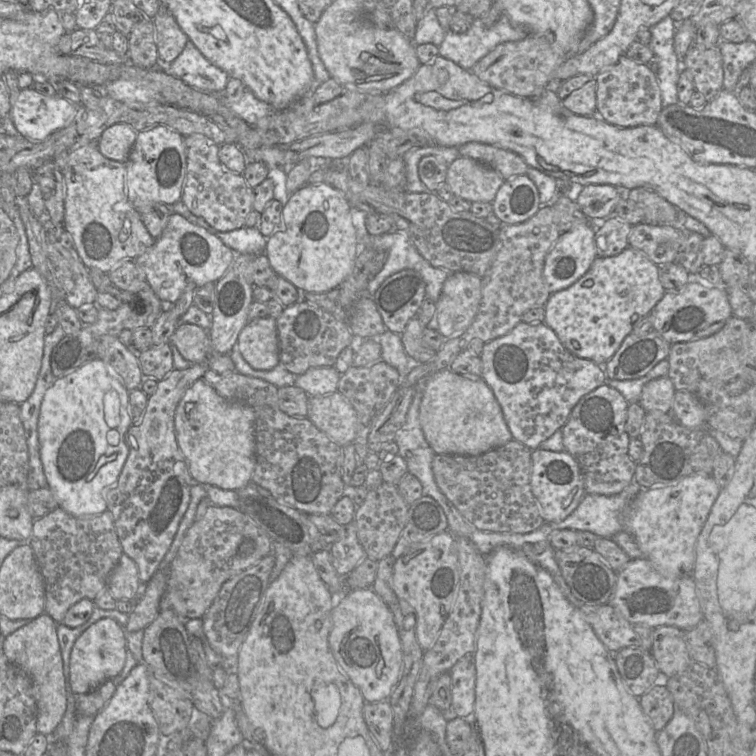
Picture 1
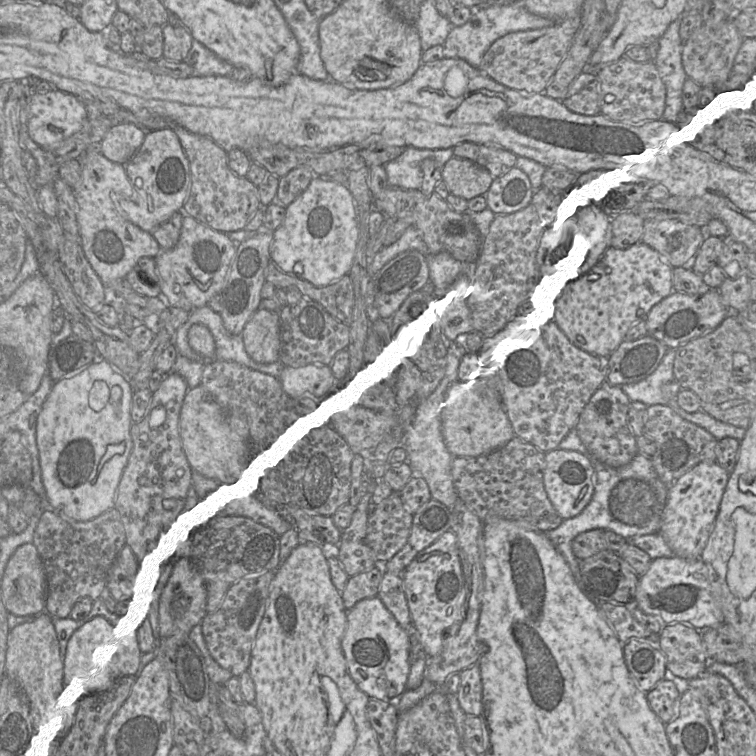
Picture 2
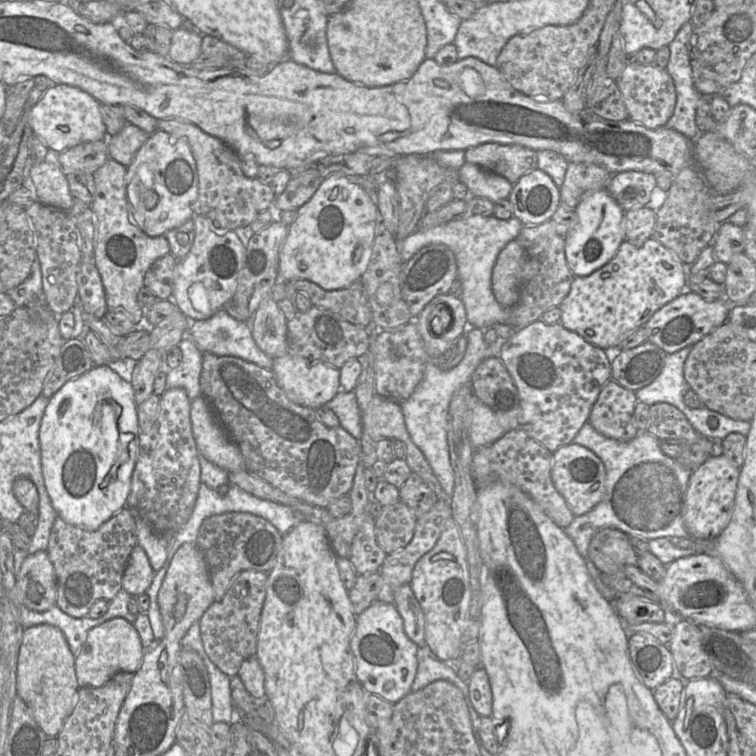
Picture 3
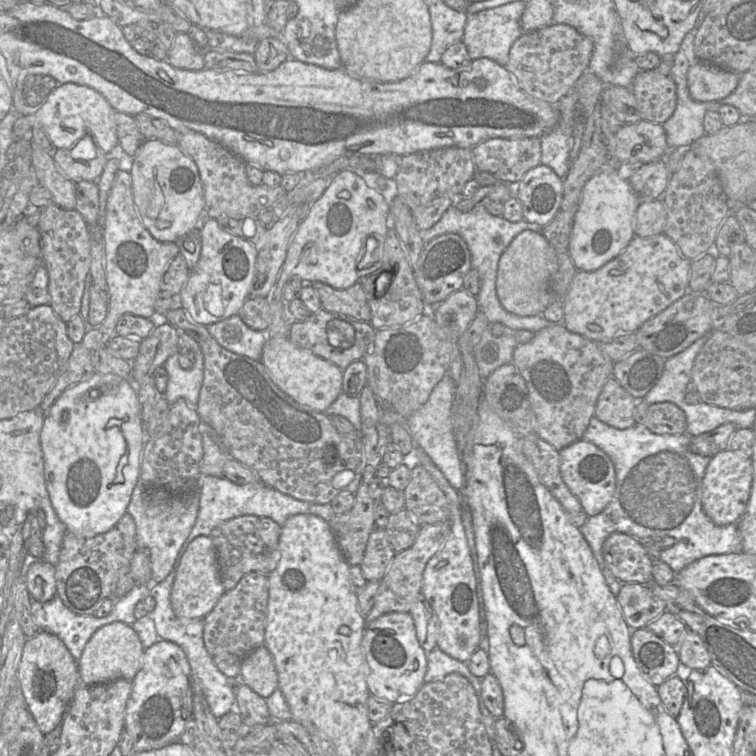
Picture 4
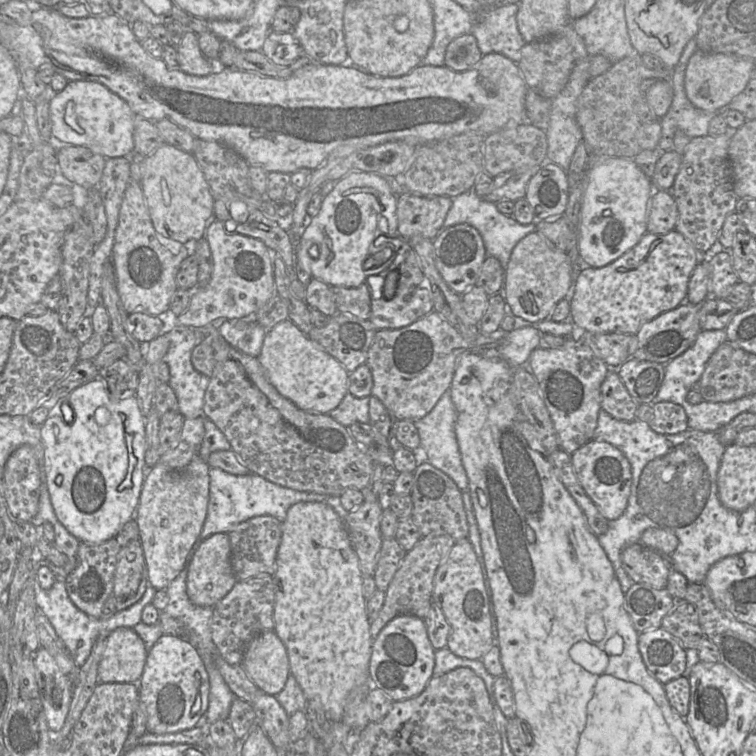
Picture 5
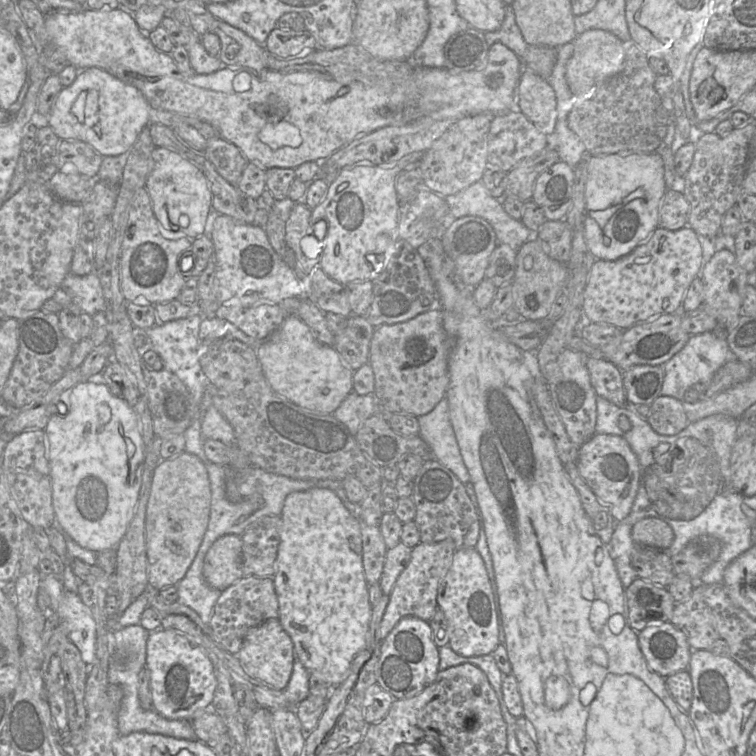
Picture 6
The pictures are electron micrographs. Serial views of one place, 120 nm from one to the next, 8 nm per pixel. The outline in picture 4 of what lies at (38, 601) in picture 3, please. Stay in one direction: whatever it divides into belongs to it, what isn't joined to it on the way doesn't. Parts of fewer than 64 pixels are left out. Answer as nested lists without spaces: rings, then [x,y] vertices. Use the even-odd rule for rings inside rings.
[[[44,560],[33,563],[24,580],[33,600],[44,603],[50,601],[57,594],[55,566]]]

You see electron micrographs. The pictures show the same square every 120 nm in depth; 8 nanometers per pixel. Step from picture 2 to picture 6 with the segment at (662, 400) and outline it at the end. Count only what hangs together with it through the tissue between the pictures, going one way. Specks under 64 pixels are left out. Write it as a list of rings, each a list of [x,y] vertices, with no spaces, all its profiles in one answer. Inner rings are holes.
[[[719,331],[693,335],[678,353],[663,364],[664,381],[660,395],[671,396],[682,401],[682,404],[687,404],[684,394],[692,385],[709,383],[721,366],[735,359],[737,358],[728,345],[726,335]]]

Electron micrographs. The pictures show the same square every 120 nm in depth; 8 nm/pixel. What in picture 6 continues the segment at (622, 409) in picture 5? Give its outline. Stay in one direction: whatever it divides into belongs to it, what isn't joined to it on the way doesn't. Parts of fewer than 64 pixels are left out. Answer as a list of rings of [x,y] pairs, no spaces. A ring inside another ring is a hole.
[[[589,357],[587,369],[597,396],[607,399],[618,407],[625,407],[628,404],[622,371],[616,365],[603,358]]]

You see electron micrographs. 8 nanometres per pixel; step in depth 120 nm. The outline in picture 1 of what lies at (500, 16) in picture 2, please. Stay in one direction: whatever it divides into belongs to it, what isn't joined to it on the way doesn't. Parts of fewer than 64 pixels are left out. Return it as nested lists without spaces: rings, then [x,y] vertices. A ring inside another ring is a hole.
[[[502,15],[502,17],[490,27],[486,27],[481,18],[472,19],[469,29],[464,33],[455,33],[451,30],[447,30],[442,43],[438,46],[439,56],[451,60],[465,70],[470,70],[497,45],[504,42],[522,40],[528,35],[530,35],[530,33],[527,30],[513,24],[506,15]]]

